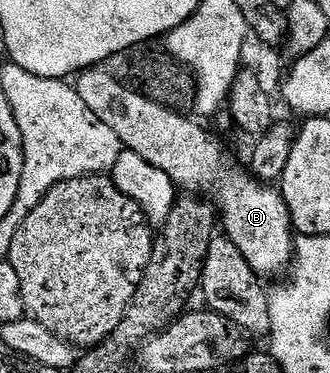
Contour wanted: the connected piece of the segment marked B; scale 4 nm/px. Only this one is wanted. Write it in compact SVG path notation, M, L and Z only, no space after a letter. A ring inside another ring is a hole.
M86 70L80 73L76 77L75 87L79 98L87 102L87 110L91 110L95 118L101 119L105 125L111 126L111 130L115 130L122 149L139 154L143 162L151 162L151 166L163 170L182 193L196 194L208 200L219 217L224 235L239 248L239 254L243 254L251 270L255 270L258 276L268 278L275 275L281 267L284 269L292 261L295 251L295 229L293 220L289 217L289 208L285 205L280 191L258 180L252 171L244 167L237 168L236 162L229 157L228 150L205 129L200 128L196 119L193 121L180 116L172 107L157 104L136 87L128 83L120 84L111 73L101 71L105 70Z

